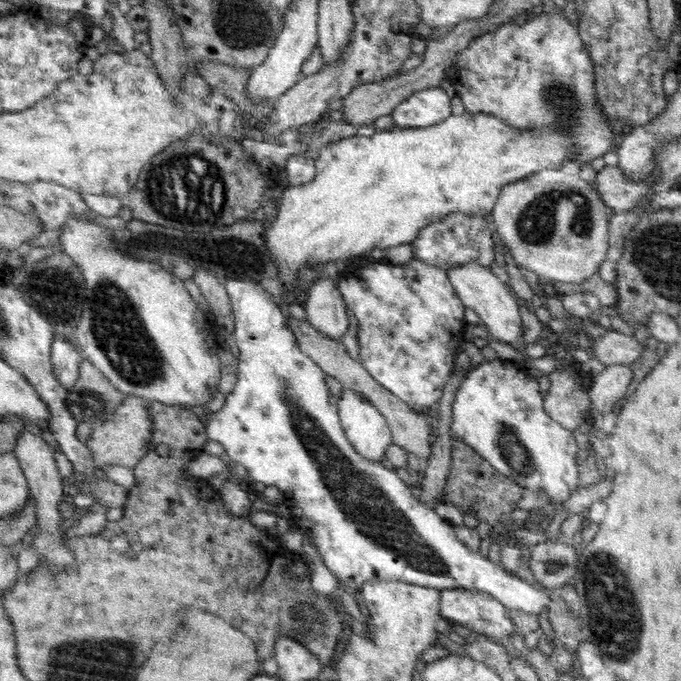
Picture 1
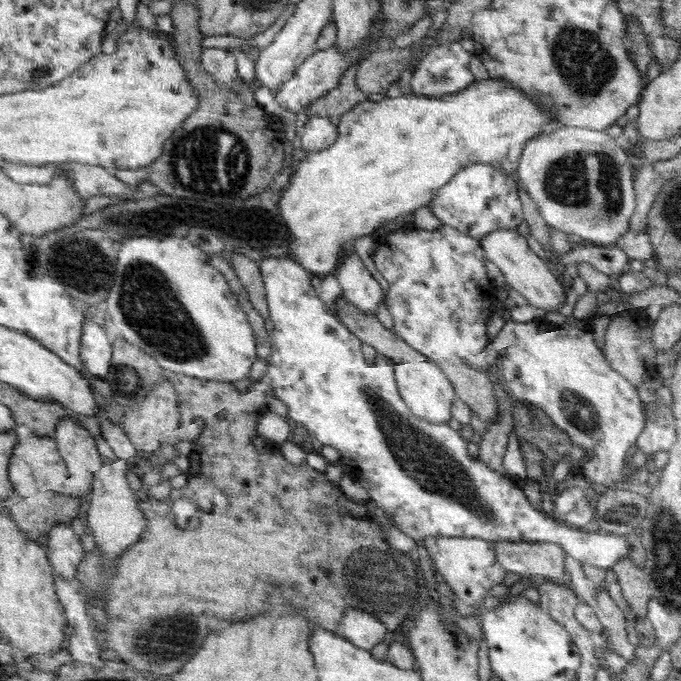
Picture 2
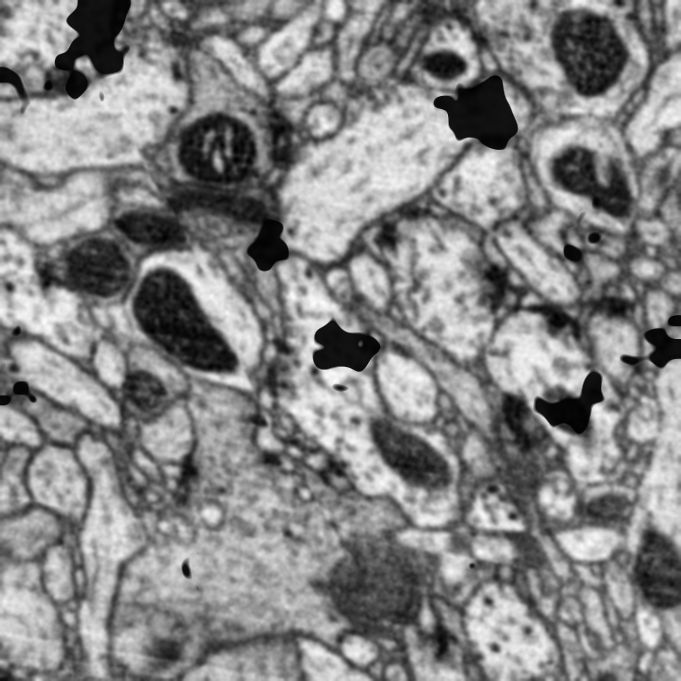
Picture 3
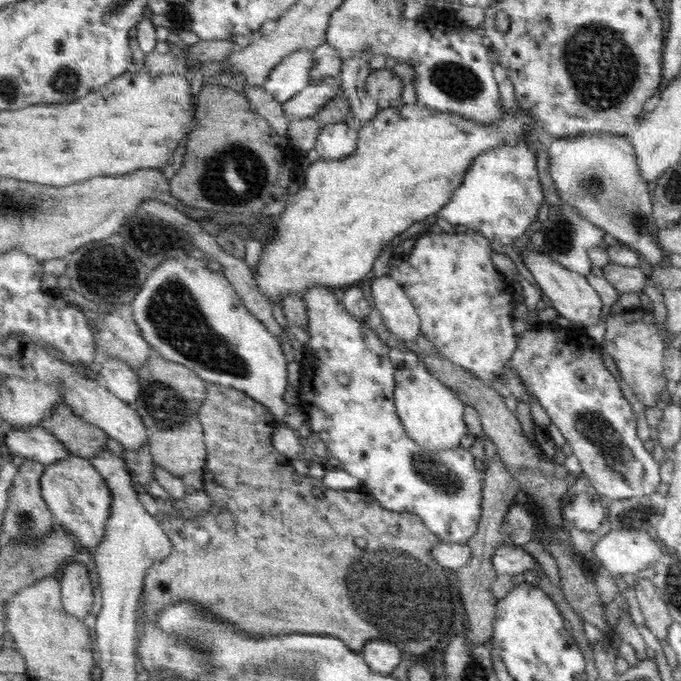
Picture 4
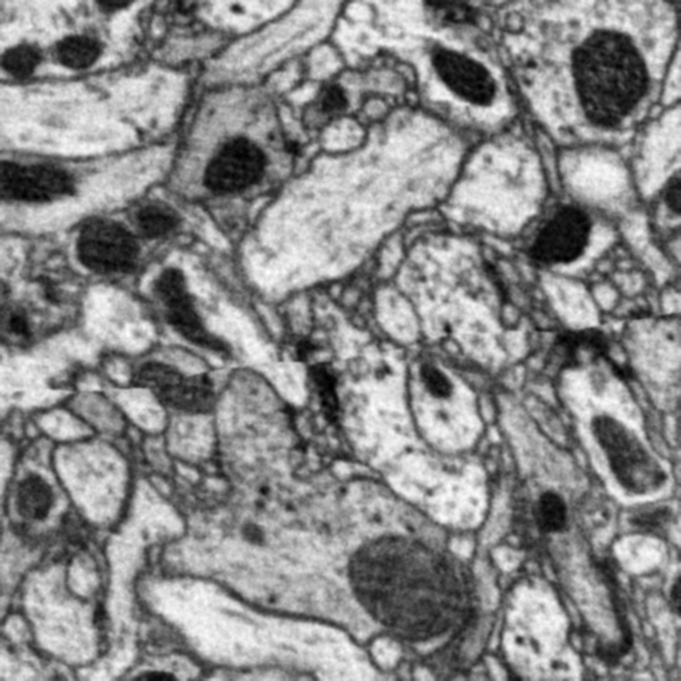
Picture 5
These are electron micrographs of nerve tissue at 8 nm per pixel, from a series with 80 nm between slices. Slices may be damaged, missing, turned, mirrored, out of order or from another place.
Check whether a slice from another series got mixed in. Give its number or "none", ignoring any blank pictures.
none

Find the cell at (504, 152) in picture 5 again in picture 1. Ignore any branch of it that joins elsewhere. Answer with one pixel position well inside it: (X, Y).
(459, 239)

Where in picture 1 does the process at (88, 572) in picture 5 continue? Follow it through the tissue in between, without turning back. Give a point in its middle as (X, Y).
(1, 568)

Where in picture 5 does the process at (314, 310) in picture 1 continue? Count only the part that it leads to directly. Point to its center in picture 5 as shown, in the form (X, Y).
(394, 313)

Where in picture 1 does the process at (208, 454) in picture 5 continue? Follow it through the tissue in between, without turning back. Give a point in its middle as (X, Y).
(123, 441)

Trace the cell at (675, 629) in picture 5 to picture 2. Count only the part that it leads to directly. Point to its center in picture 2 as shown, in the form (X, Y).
(632, 581)

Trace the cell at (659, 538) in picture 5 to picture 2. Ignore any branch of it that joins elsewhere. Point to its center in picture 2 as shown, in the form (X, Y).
(342, 385)

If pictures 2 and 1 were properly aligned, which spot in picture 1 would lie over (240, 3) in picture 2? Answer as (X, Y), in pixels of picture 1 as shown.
(222, 32)

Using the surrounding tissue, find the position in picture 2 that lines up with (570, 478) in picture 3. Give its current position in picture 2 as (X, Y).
(587, 484)

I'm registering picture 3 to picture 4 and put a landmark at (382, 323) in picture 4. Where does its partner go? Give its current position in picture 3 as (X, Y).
(362, 304)

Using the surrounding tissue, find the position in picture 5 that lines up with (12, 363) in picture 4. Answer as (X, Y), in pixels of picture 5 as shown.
(6, 337)

